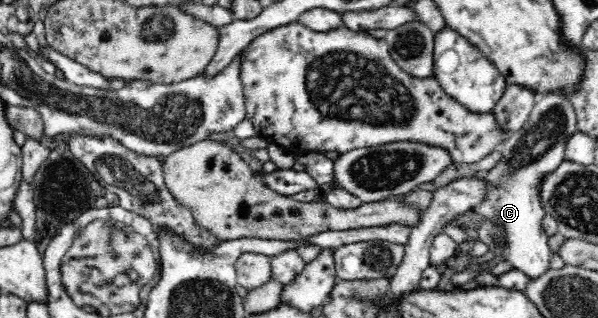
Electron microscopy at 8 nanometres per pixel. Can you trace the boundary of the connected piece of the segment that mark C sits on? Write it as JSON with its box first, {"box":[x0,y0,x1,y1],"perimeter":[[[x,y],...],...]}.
{"box":[473,92,577,279],"perimeter":[[[548,92],[546,96],[537,96],[533,109],[520,130],[511,132],[500,146],[502,158],[489,171],[484,172],[487,182],[485,197],[473,206],[473,211],[479,214],[481,223],[476,230],[477,240],[486,244],[489,254],[494,260],[510,262],[514,268],[524,272],[529,279],[541,277],[550,270],[550,256],[552,251],[548,247],[549,236],[542,228],[545,210],[540,201],[540,182],[546,174],[554,172],[559,164],[565,160],[565,146],[567,140],[577,131],[577,118],[571,101],[561,92]]]}

